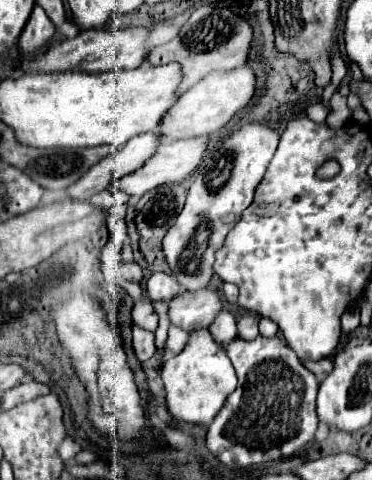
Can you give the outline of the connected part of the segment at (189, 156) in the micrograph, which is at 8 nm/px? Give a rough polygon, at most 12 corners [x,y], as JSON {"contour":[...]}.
{"contour":[[207,139],[159,143],[107,189],[141,197],[181,183],[201,165]]}

